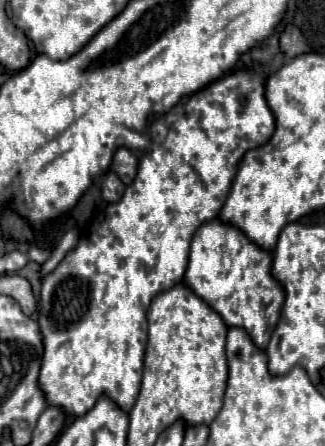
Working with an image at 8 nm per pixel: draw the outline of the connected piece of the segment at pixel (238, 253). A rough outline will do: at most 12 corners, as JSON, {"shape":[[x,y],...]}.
{"shape":[[214,218],[184,286],[264,350],[284,302],[264,252]]}

